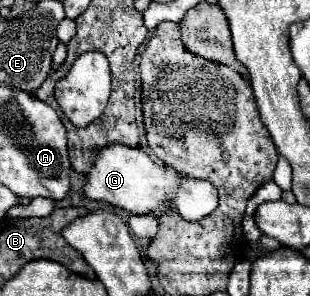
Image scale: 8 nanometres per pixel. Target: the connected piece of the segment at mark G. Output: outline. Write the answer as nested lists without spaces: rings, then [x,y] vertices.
[[[118,143],[106,147],[96,157],[96,163],[86,177],[84,195],[88,199],[106,201],[114,207],[126,209],[132,215],[148,215],[156,209],[176,209],[186,221],[198,221],[212,213],[218,205],[218,189],[212,183],[178,175],[176,169],[152,161],[142,149]]]

